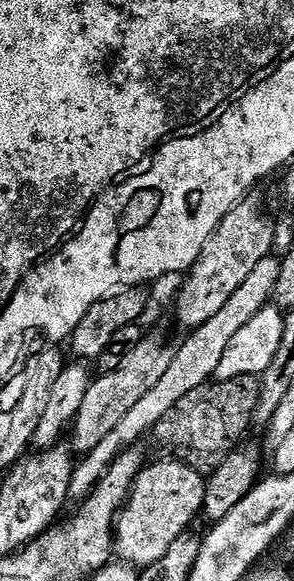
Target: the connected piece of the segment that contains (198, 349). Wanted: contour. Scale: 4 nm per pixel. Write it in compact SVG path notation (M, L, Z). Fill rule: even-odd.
M229 304L223 306L223 310L215 314L215 318L208 320L204 328L190 331L186 335L189 337L182 342L181 348L179 344L173 353L171 366L167 366L167 374L163 374L163 378L159 378L159 382L155 382L155 386L151 386L151 390L147 390L147 394L143 394L143 398L139 398L139 402L135 402L135 406L127 410L127 414L123 414L123 420L115 426L115 430L111 430L111 434L107 434L107 438L103 438L103 442L99 442L95 450L87 453L82 459L85 461L82 464L80 461L74 467L73 481L69 487L70 497L88 497L96 489L97 481L108 472L109 465L121 455L123 450L133 446L144 432L146 435L153 429L159 422L159 418L163 418L163 414L167 414L167 410L171 410L171 406L179 402L179 398L191 394L191 390L210 383L216 377L219 362L223 362L223 354L231 338L235 338L235 334L244 326L246 319L247 312L236 304Z

